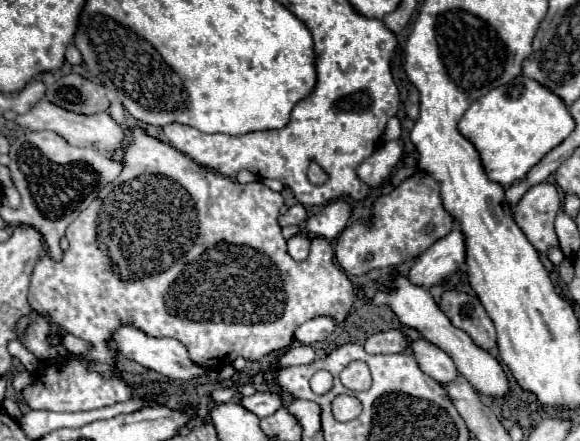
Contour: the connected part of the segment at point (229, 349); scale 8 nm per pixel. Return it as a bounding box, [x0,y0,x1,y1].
[29,128,355,370]

